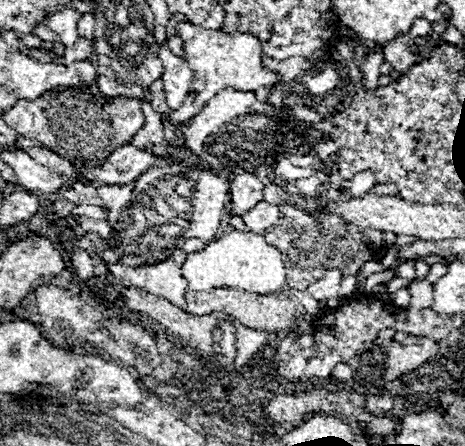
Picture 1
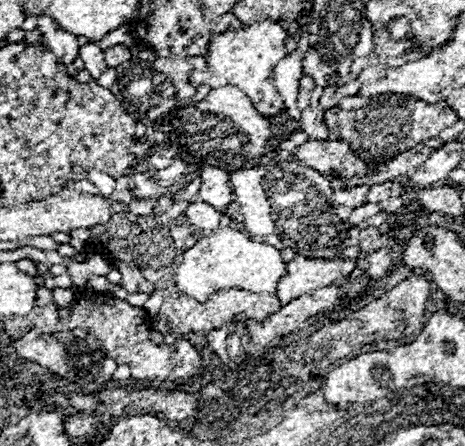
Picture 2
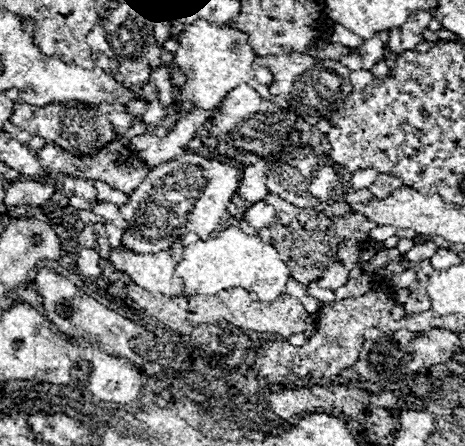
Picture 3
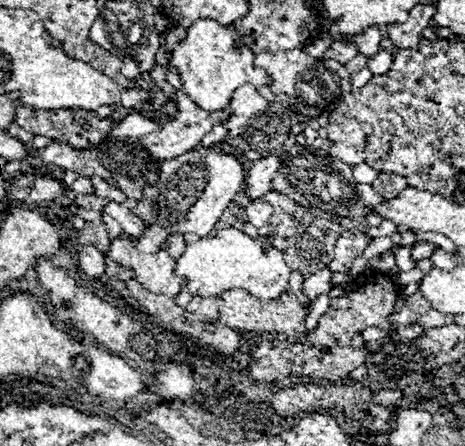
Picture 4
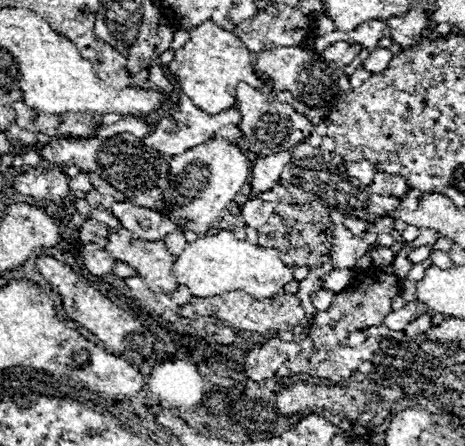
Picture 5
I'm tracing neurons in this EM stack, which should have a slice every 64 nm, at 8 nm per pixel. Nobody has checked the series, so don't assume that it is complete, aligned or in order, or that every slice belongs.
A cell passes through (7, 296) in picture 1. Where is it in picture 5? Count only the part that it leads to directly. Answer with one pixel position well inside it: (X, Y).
(25, 228)

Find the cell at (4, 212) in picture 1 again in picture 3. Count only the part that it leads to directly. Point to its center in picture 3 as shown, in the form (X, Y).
(29, 192)

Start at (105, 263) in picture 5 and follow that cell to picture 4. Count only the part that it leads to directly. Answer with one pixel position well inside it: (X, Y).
(92, 260)

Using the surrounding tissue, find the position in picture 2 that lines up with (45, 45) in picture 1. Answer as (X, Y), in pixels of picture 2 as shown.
(419, 45)

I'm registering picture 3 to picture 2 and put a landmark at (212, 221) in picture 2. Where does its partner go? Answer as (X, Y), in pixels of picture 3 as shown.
(252, 221)

